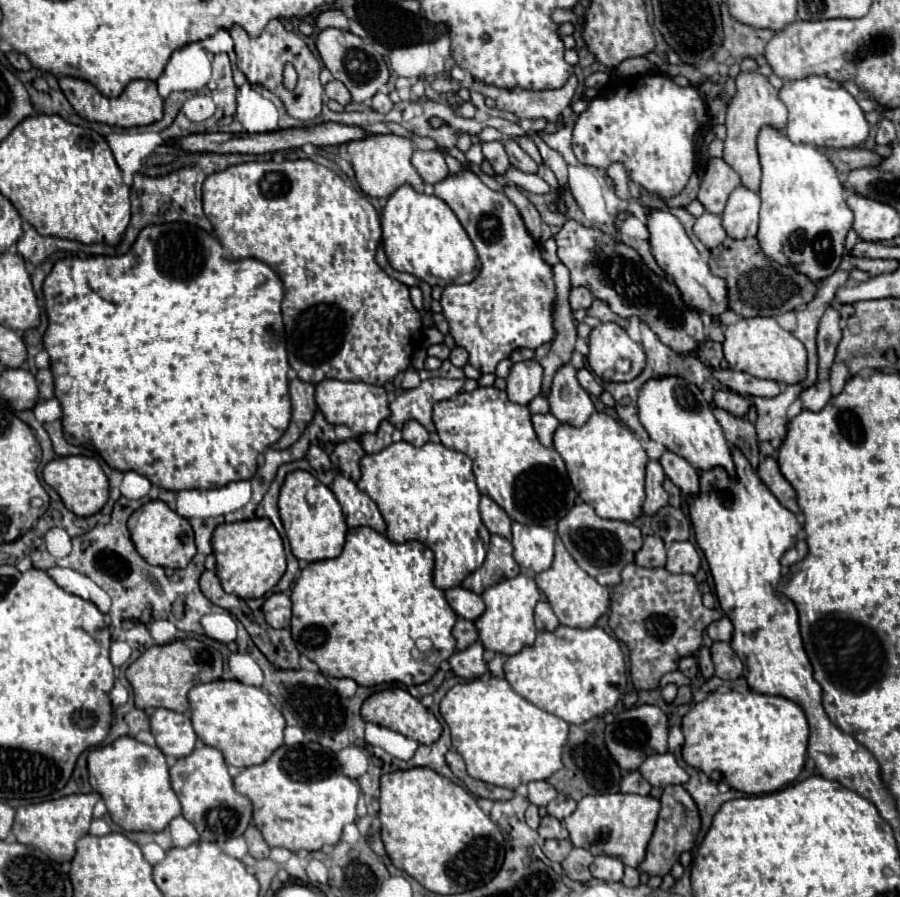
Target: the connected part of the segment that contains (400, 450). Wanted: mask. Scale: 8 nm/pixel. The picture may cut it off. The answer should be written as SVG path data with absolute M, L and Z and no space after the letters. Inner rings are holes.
M407 441L391 443L387 449L365 455L361 459L361 479L357 483L361 491L365 491L379 507L385 523L387 537L395 543L405 541L421 541L435 553L435 571L433 581L439 589L447 591L451 587L461 585L461 581L479 569L487 555L489 531L485 529L479 517L479 499L481 493L475 485L475 475L471 469L471 459L459 451L447 449L441 443L425 443L423 447L409 445Z

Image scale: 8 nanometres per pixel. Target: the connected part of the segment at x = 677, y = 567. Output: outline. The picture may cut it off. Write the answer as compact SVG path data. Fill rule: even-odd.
M683 541L683 543L673 543L669 547L665 569L669 569L671 573L695 575L699 571L699 563L701 559L699 559L697 549L689 541Z

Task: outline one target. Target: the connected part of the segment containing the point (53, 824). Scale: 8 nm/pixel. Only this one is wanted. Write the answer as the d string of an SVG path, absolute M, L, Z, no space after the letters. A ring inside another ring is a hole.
M89 793L89 795L67 795L61 799L43 801L35 805L23 805L17 809L13 835L17 837L19 843L41 849L47 857L51 857L57 863L71 861L75 857L75 843L89 833L89 825L93 821L91 811L97 799L99 799L97 793Z

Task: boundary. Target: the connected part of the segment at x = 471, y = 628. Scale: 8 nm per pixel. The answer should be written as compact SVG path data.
M457 619L453 627L453 635L457 639L457 651L465 651L469 645L473 645L479 639L479 631L475 623L467 619Z

